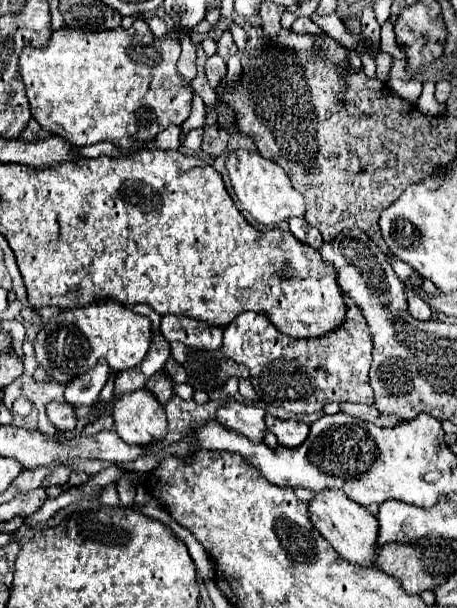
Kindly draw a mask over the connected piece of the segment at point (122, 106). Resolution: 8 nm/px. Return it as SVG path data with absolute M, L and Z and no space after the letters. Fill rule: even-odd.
M137 20L131 28L113 28L101 32L71 30L69 26L53 30L51 40L43 48L25 46L19 56L19 74L31 106L31 116L57 136L69 138L75 146L91 146L111 140L117 148L129 150L135 140L153 140L169 124L183 124L191 112L193 88L177 74L177 58L181 42L171 38L155 38L149 28L139 26Z

